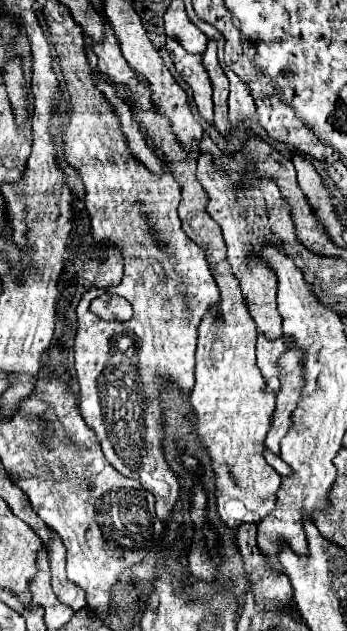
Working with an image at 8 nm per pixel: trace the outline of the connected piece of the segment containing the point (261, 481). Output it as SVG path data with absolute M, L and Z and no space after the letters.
M105 17L105 37L101 41L95 41L93 37L85 35L85 45L97 55L97 67L105 75L109 75L113 81L121 81L123 85L129 85L133 89L133 101L141 105L141 113L133 113L133 119L149 129L149 135L157 139L161 149L165 149L165 157L169 161L169 169L173 171L177 183L181 185L181 203L179 203L179 217L183 223L185 233L193 237L193 241L205 251L209 269L217 281L221 303L217 311L221 315L205 315L201 319L199 341L197 341L197 353L195 353L195 387L191 393L191 407L195 413L195 425L197 433L201 437L201 443L207 447L211 459L213 459L213 471L217 479L217 509L221 515L221 521L227 523L231 529L237 529L241 523L261 523L263 517L273 509L275 493L281 485L279 473L267 465L263 457L265 449L265 435L271 427L271 415L275 409L275 395L265 391L265 379L261 377L261 371L255 363L255 321L247 311L245 297L241 297L241 287L237 285L237 277L233 277L233 271L227 263L225 253L225 241L221 227L209 217L207 213L207 193L201 187L195 167L199 159L199 145L197 141L189 145L187 149L177 141L177 135L173 133L173 127L167 117L159 115L155 111L155 105L151 101L151 89L145 85L147 81L141 79L133 69L129 69L129 63L125 61L117 35L111 27L111 23Z

